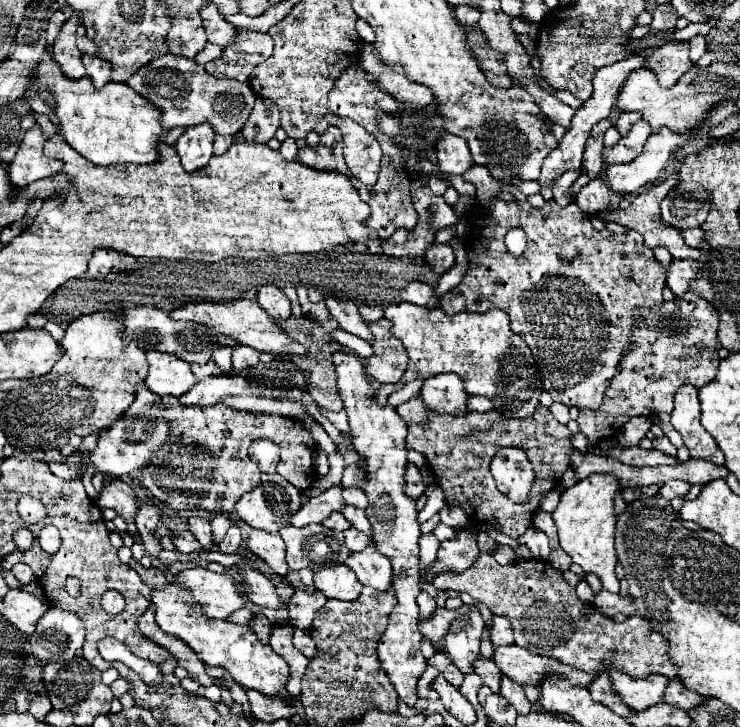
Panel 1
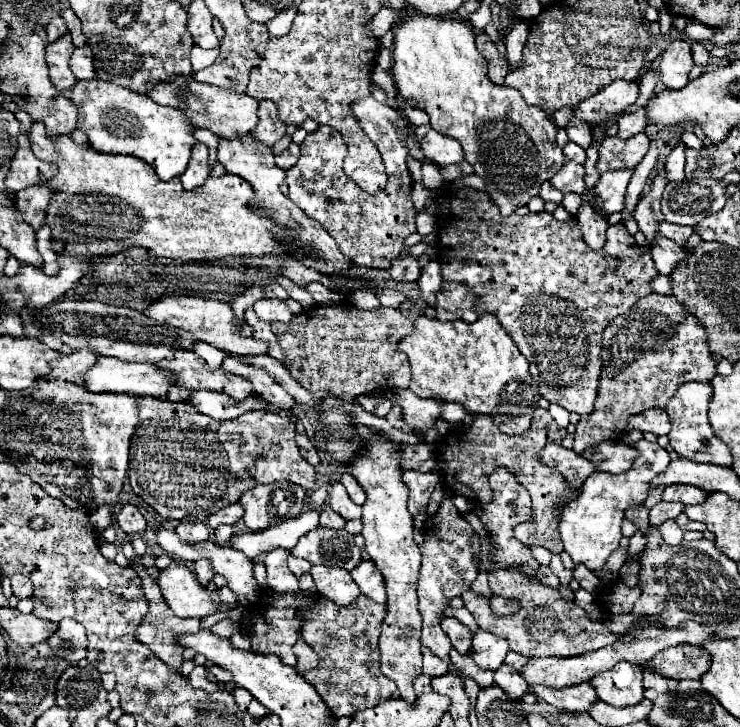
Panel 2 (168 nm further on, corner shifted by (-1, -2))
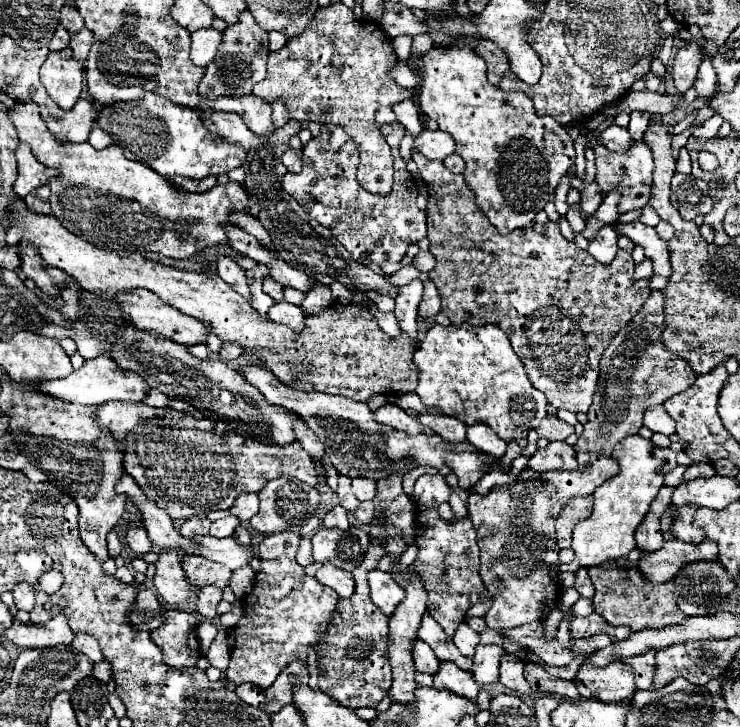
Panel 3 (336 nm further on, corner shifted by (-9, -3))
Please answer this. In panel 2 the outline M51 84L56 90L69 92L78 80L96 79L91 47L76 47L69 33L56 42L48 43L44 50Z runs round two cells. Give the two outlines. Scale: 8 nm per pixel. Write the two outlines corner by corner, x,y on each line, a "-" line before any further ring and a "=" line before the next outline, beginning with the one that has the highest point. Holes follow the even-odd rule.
66,33
56,42
48,43
44,50
51,84
61,92
69,92
78,81
69,66
70,56
75,47
71,35
=
83,45
75,47
71,53
69,66
77,80
96,79
96,70
93,67
93,54
91,47

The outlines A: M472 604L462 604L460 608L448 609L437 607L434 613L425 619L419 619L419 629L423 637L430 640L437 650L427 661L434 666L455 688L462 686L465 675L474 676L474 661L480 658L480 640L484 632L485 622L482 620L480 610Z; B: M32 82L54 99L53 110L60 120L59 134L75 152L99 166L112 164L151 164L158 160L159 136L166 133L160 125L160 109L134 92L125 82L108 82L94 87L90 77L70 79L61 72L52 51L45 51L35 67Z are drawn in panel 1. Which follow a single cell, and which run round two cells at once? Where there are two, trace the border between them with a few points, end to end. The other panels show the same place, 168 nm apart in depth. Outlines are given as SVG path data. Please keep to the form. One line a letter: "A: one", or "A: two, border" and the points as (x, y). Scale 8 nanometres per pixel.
A: two, border (437, 651), (442, 652), (464, 675)
B: one

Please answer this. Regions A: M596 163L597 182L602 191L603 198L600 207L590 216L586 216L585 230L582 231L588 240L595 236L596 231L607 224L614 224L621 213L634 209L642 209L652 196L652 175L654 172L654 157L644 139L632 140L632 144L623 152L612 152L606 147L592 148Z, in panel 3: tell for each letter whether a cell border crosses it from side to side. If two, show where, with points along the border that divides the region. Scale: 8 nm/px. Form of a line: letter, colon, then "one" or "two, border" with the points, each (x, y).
A: two, border (603, 195), (616, 187), (621, 194), (617, 205), (620, 212)

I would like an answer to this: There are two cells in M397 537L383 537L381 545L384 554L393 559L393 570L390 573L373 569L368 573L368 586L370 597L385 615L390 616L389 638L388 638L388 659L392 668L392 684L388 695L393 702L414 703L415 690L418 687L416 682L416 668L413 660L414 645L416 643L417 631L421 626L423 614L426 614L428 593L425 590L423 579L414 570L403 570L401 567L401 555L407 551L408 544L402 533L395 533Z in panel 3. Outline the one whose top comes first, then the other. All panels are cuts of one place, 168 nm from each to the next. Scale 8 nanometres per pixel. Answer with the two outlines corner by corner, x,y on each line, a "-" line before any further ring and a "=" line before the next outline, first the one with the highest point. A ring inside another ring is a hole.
395,533
397,537
383,537
381,545
384,554
393,559
393,570
390,572
391,578
405,590
405,598
397,605
393,615
390,616
389,638
388,638
388,659
392,668
392,684
388,695
393,702
414,703
415,690
418,687
416,682
416,668
413,660
414,645
416,643
417,631
421,626
423,614
426,614
428,593
425,590
423,579
418,572
414,570
403,570
401,567
401,555
407,551
408,544
402,533
=
377,568
368,573
368,586
373,603
387,616
393,615
405,598
405,590
391,578
390,573

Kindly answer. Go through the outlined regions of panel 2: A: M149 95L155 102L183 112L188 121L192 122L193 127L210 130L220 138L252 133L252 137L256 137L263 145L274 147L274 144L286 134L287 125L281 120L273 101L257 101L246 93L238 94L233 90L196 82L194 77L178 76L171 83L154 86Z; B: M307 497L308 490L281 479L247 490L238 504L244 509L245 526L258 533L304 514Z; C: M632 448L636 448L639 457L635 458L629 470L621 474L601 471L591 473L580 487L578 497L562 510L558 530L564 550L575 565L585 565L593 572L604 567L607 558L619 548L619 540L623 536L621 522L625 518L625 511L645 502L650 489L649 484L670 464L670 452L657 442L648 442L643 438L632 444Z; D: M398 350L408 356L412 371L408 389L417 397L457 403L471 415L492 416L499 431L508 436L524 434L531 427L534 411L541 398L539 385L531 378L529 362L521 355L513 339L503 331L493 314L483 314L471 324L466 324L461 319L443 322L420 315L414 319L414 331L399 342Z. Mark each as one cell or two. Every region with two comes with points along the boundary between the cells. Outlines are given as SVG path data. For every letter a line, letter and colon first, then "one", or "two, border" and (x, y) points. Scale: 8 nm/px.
A: two, border (259, 101), (257, 122), (252, 132)
B: one
C: one
D: one

